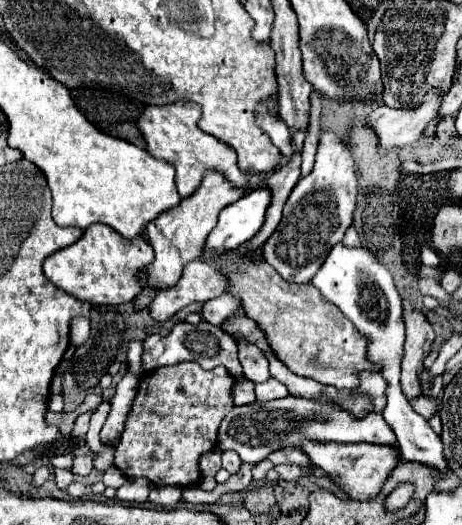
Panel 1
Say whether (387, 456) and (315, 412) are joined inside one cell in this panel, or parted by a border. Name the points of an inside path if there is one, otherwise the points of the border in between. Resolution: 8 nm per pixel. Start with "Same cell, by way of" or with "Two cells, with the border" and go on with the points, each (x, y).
Two cells, with the border (302, 448), (302, 444), (306, 440), (311, 440), (324, 443), (329, 441), (336, 441), (337, 443), (374, 443), (388, 445), (398, 450)

